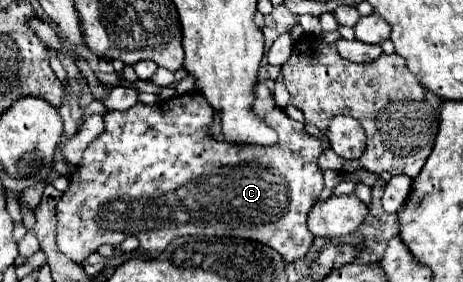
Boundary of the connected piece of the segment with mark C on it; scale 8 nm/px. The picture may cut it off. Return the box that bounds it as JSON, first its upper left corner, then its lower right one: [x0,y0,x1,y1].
[56,83,324,265]

